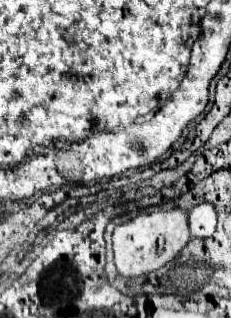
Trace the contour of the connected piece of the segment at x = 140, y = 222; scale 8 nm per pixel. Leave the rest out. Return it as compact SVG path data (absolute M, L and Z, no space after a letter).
M156 209L152 212L140 211L126 223L120 223L114 229L112 245L114 245L114 263L122 277L138 277L160 269L166 261L172 261L188 243L188 213L180 209Z

